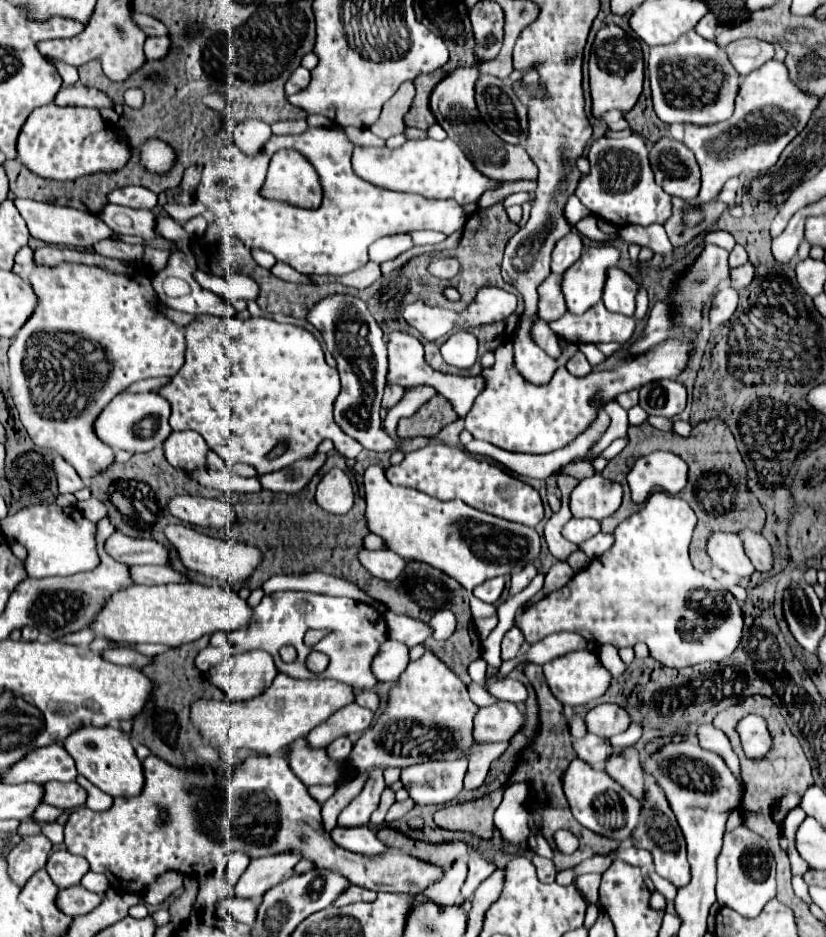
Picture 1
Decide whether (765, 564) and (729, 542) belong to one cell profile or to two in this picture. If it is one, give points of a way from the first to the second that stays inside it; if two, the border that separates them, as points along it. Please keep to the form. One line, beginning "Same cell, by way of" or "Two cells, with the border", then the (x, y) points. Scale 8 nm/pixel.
Two cells, with the border (737, 534), (742, 541), (745, 555), (753, 564), (753, 567), (755, 567), (756, 572)

